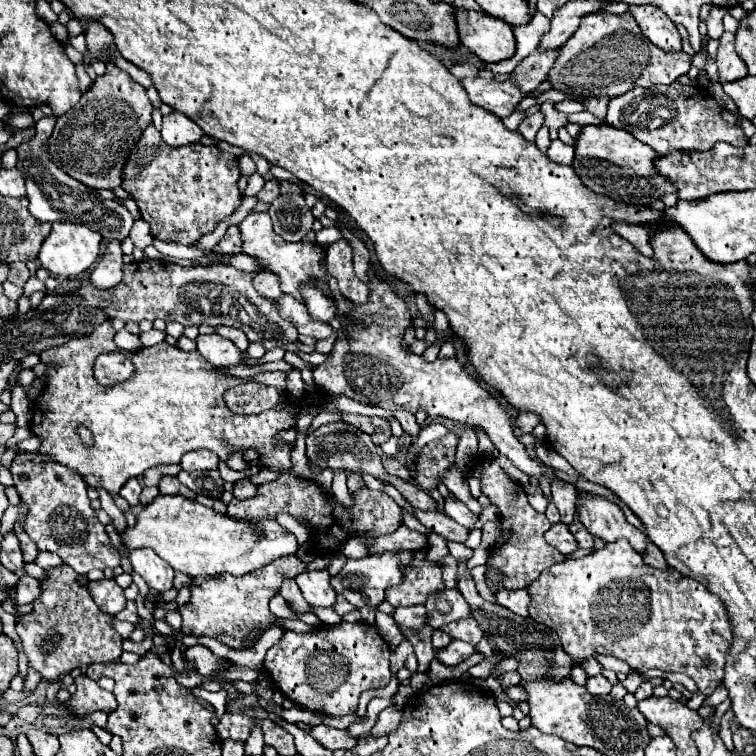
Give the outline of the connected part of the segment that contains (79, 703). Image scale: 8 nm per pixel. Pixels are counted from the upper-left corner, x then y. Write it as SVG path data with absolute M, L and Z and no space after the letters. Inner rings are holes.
M86 674L76 676L74 680L76 684L76 692L74 696L68 700L68 714L82 718L88 712L94 710L104 710L110 712L112 708L116 708L116 698L112 692L102 690L94 680L90 680Z

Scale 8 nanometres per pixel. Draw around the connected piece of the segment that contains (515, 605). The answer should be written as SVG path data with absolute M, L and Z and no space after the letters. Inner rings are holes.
M500 588L496 590L496 600L498 604L502 604L504 608L512 610L514 614L518 616L528 616L528 606L532 602L530 594L526 588L520 588L520 590L508 590L508 588Z

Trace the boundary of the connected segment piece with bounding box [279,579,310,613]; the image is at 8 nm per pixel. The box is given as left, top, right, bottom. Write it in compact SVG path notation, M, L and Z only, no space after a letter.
M294 579L285 580L279 590L279 594L290 603L293 610L299 613L306 613L309 611L310 606L304 599Z

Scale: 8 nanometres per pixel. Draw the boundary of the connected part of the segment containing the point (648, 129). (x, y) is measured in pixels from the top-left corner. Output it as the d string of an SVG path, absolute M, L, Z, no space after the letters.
M680 82L656 88L632 88L612 98L606 124L630 132L640 142L652 146L660 156L674 150L710 150L718 140L730 142L732 146L748 144L736 118L722 108L706 88L682 86Z

